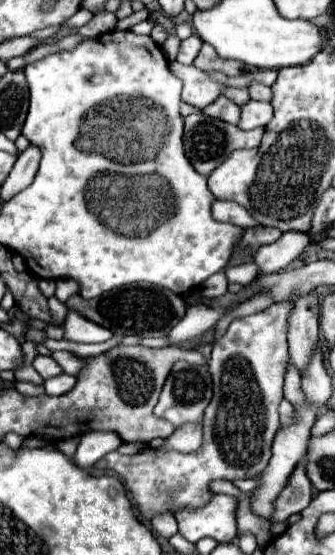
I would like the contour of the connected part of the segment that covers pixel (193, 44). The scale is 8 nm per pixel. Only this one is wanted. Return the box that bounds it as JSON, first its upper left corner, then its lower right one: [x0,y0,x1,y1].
[177,34,203,64]

